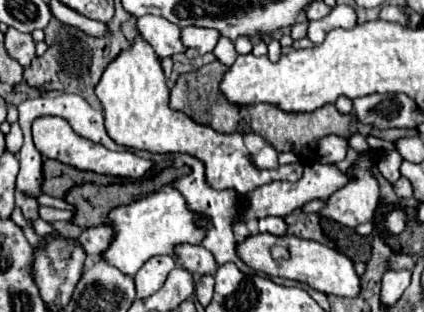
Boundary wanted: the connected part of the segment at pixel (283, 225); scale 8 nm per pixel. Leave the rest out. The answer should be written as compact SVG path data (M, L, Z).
M279 216L261 218L259 220L259 232L269 232L269 234L285 236L287 234L287 222L285 222L285 218L279 218Z

